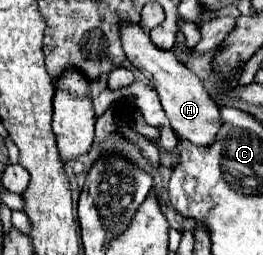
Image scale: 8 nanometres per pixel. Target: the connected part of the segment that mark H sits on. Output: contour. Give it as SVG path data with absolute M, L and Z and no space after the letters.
M121 20L119 22L119 32L121 32L121 44L123 44L127 60L135 68L139 68L145 74L147 80L153 82L155 90L159 92L161 106L163 106L163 110L165 110L175 134L179 138L187 138L189 142L195 142L197 146L209 146L215 140L215 134L217 134L217 130L221 126L221 118L219 118L217 104L213 102L209 92L203 88L201 80L187 66L183 66L175 58L173 52L159 50L151 42L149 34L145 34L139 24Z

